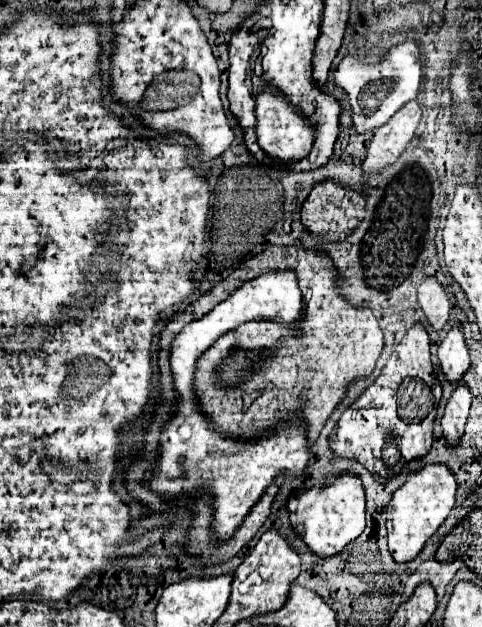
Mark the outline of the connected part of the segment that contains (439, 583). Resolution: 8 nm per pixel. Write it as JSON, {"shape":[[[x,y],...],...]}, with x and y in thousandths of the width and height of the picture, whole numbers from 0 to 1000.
{"shape":[[[905,890],[880,893],[880,896],[867,903],[867,909],[863,909],[859,915],[851,915],[851,922],[846,922],[842,935],[838,935],[838,954],[834,954],[834,957],[846,957],[846,951],[859,944],[859,938],[863,938],[871,928],[880,928],[880,925],[888,925],[888,928],[900,935],[900,941],[905,941],[905,947],[909,947],[909,957],[913,957],[913,954],[921,951],[925,931],[942,922],[942,915],[959,906],[959,900],[963,900],[959,890],[929,893],[925,900],[909,896]]]}

